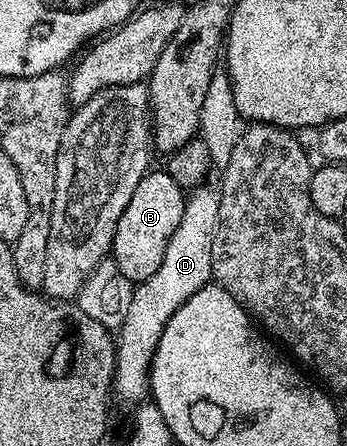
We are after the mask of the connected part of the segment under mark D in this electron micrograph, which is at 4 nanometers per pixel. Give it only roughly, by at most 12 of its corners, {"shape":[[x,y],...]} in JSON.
{"shape":[[220,191],[188,193],[163,262],[131,294],[113,392],[150,395],[171,314],[213,280]]}

